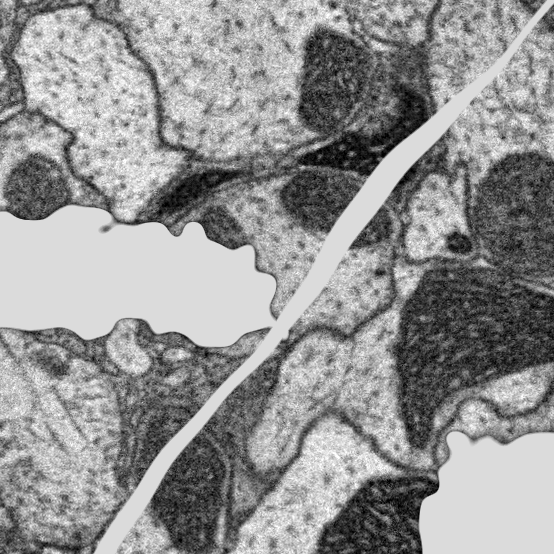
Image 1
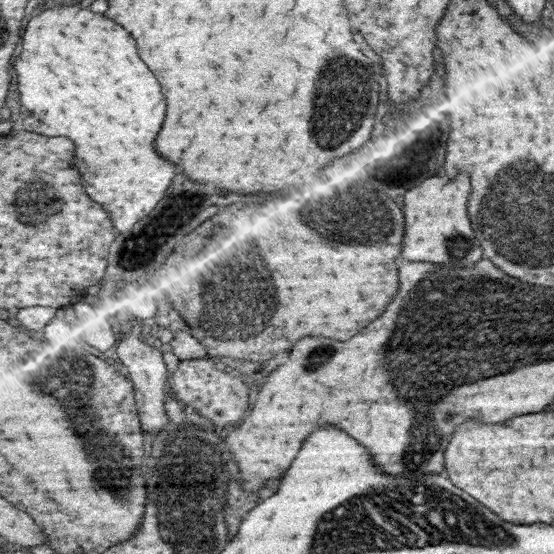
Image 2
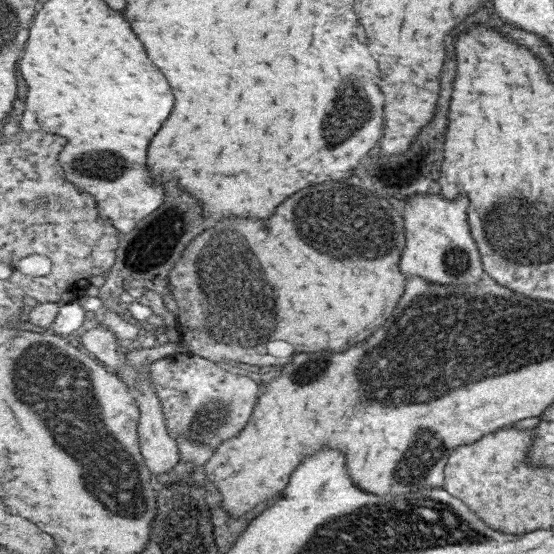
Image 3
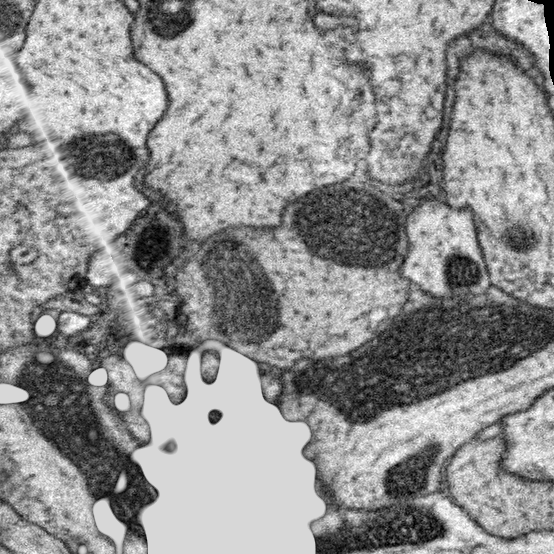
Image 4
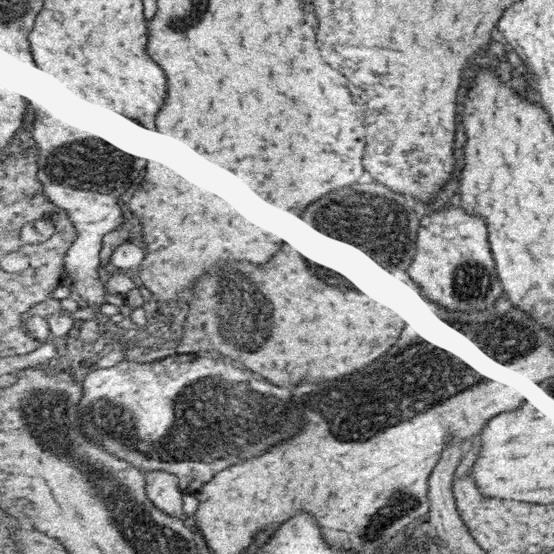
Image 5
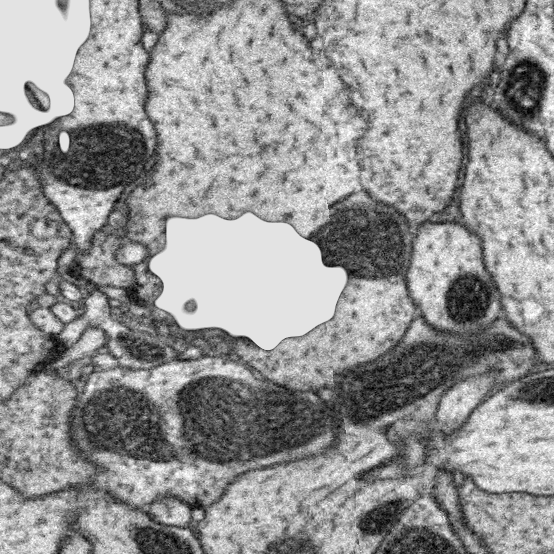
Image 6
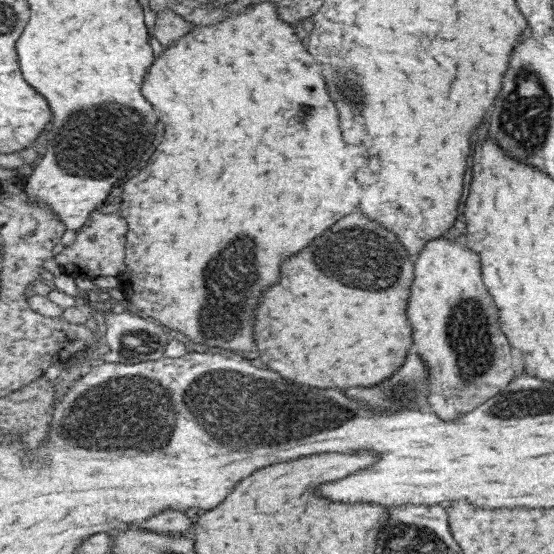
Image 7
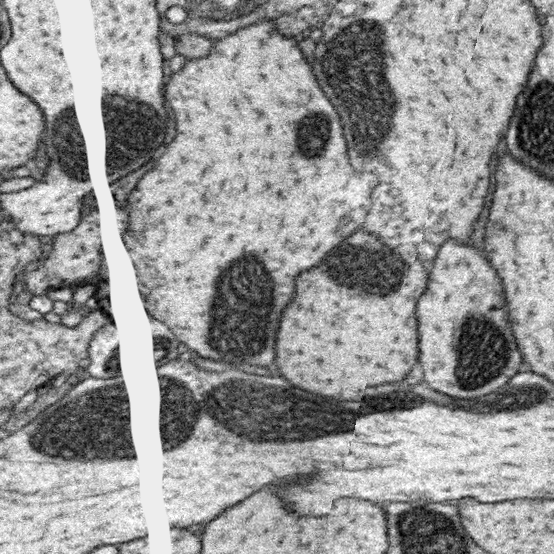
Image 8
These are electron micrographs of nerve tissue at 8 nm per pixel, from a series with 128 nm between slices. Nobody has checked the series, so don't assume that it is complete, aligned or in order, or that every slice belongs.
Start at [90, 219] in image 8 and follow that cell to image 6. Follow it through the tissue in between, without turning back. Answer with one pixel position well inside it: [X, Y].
[99, 263]

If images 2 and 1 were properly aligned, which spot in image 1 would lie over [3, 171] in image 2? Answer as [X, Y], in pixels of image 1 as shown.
[4, 165]

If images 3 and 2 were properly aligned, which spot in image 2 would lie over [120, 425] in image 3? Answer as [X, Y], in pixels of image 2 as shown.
[125, 422]

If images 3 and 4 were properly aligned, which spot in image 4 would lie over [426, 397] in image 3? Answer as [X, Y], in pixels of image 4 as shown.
[424, 393]

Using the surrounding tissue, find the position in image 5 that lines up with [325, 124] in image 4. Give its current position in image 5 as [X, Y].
[330, 122]

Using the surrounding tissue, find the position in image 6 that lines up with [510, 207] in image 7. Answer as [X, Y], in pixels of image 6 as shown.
[510, 199]

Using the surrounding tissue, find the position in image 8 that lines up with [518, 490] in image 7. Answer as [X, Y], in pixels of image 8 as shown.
[534, 480]

